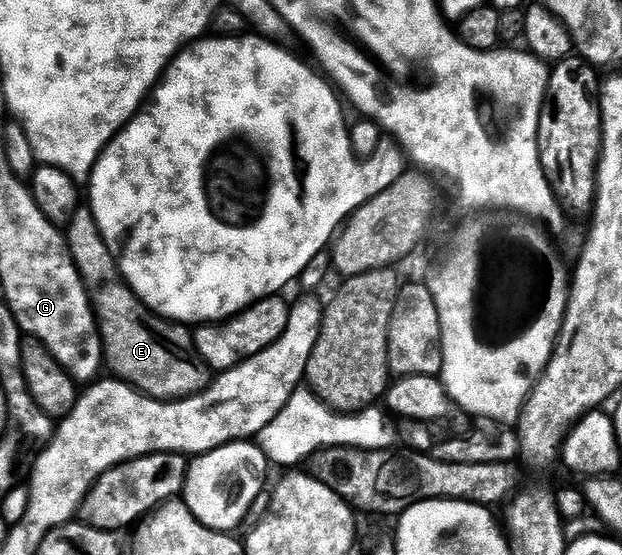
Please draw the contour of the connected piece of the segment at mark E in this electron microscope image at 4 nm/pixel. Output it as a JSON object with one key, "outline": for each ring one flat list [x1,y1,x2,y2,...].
{"outline":[[79,206,69,217,64,234,74,263,92,292,104,338,104,359,114,370,111,372,144,394,162,400,178,400,206,390,212,382,212,372,198,356,191,328,187,324,164,319,150,310,122,278,115,252,104,241,100,225,89,206]]}

